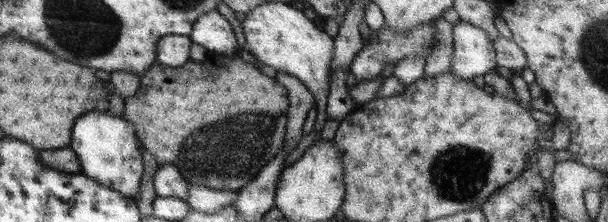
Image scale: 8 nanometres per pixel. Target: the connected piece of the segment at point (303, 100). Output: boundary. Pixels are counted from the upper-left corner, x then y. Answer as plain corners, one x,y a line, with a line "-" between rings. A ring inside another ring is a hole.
277,72
275,80
286,88
289,100
287,130
282,150
290,154
296,149
303,136
302,125
304,125
308,111
313,107
315,100
308,88
297,77

